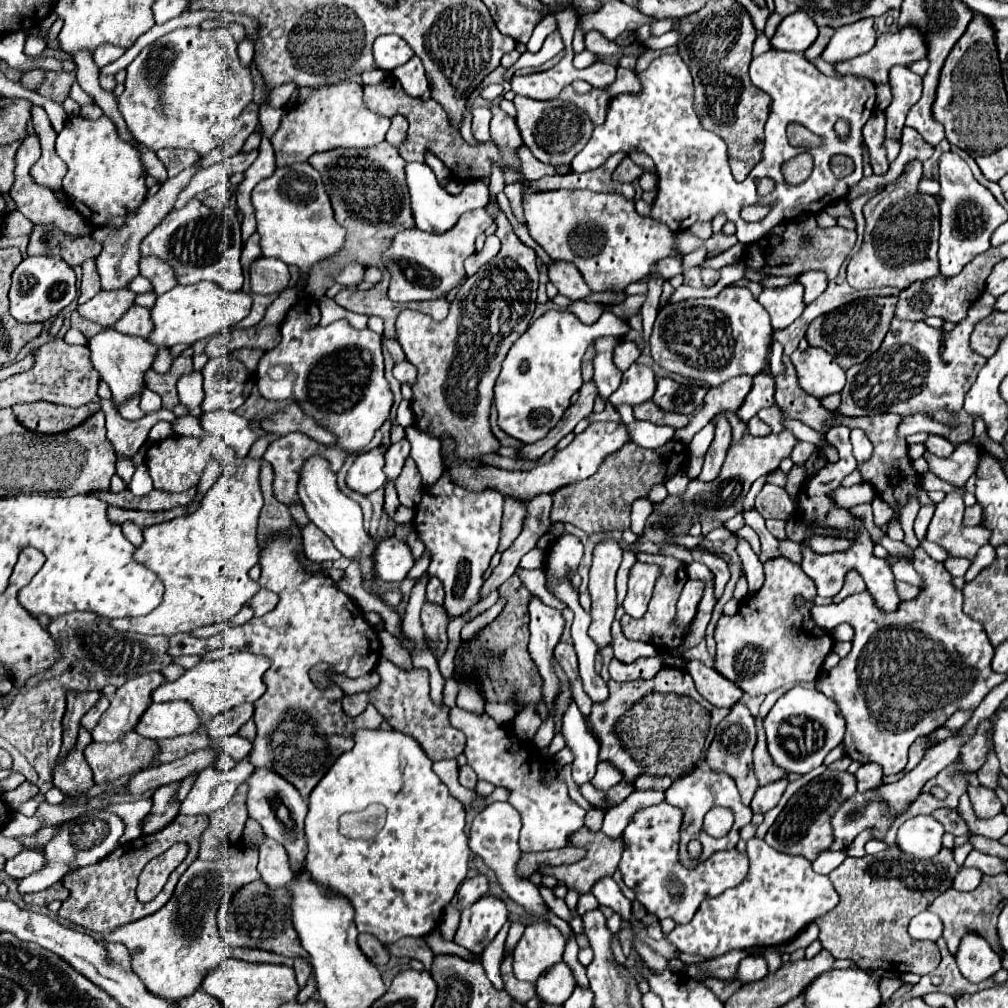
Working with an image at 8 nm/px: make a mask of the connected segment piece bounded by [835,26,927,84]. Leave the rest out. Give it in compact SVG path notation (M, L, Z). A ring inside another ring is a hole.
M907 26L895 34L881 34L871 52L847 62L839 62L835 68L841 74L867 76L873 84L881 84L887 82L891 66L909 66L911 62L925 58L925 54L927 46L923 42L923 36L917 28Z

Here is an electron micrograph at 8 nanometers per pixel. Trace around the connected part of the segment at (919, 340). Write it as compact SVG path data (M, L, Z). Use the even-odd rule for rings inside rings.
M973 304L969 308L969 314L965 320L961 320L953 332L941 332L939 328L931 328L925 322L901 322L893 320L881 348L871 354L863 364L855 364L847 370L847 384L841 392L841 406L839 412L847 416L875 416L875 414L915 414L915 410L923 410L923 414L935 416L939 410L947 410L951 414L957 414L963 408L963 398L967 390L973 386L979 370L983 368L985 358L981 354L975 354L969 346L969 336L977 320L985 318L989 314L987 306ZM939 342L945 342L945 352L939 350Z

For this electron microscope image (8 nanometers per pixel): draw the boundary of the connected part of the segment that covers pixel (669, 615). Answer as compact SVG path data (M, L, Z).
M639 552L637 554L637 560L641 562L653 562L653 564L659 564L663 568L663 574L659 576L657 584L655 584L655 592L651 596L651 602L649 602L649 610L643 618L631 618L631 616L623 616L621 618L621 628L623 628L623 634L629 638L629 640L641 640L641 642L649 642L653 644L655 648L659 648L661 652L667 652L671 648L677 648L681 644L681 638L685 634L685 628L677 628L671 624L673 616L675 616L675 604L677 604L677 598L683 590L683 584L687 580L687 572L685 572L685 566L671 558L671 556L663 556L663 554L647 554L647 552Z

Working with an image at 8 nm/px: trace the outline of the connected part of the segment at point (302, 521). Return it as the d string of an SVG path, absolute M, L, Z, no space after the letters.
M294 504L288 506L288 509L293 517L293 519L303 528L310 523L303 507L301 504Z

